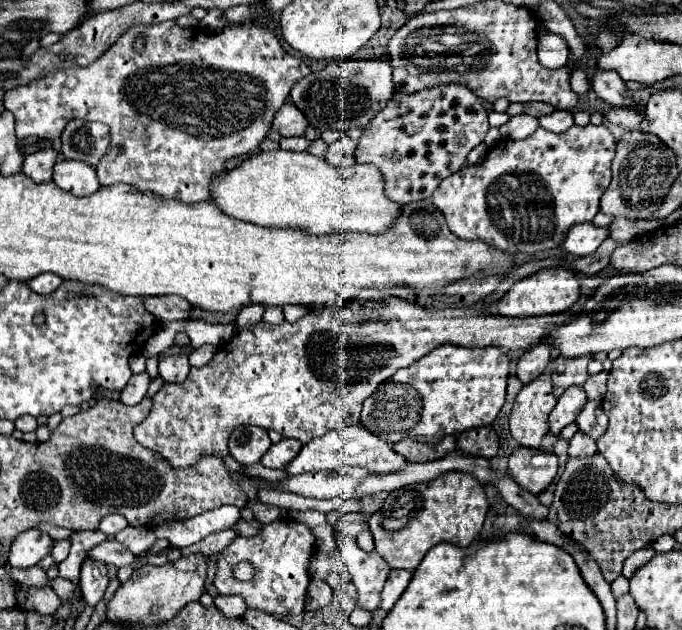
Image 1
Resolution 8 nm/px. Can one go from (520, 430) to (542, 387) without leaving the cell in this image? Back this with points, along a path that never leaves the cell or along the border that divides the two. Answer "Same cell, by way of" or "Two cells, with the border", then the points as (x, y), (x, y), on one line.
Same cell, by way of (517, 431), (524, 407), (528, 391)

